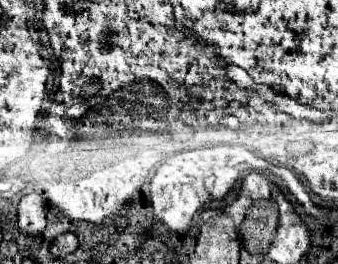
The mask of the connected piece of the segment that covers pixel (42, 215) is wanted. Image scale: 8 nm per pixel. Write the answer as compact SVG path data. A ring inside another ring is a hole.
M28 193L20 199L18 227L28 235L40 235L46 229L46 209L38 193Z

